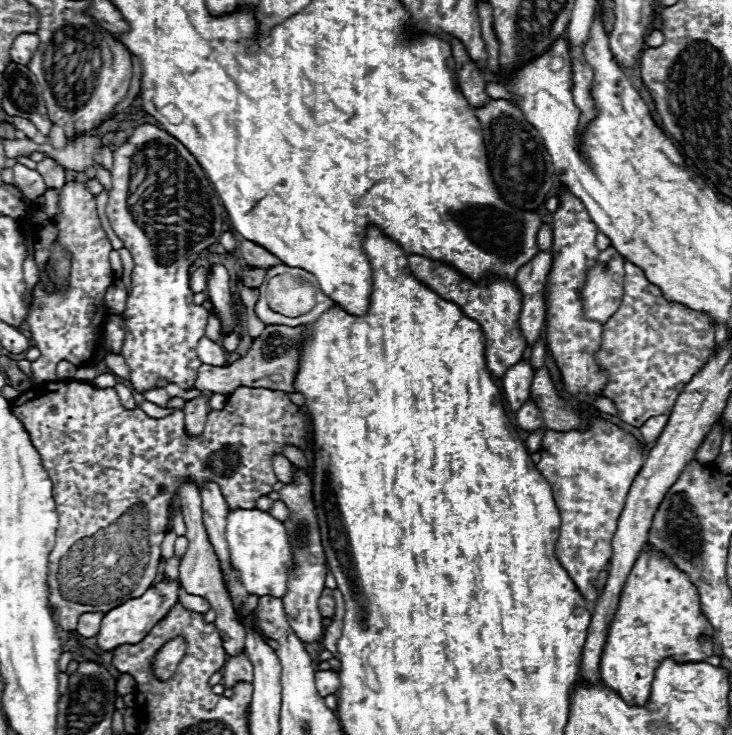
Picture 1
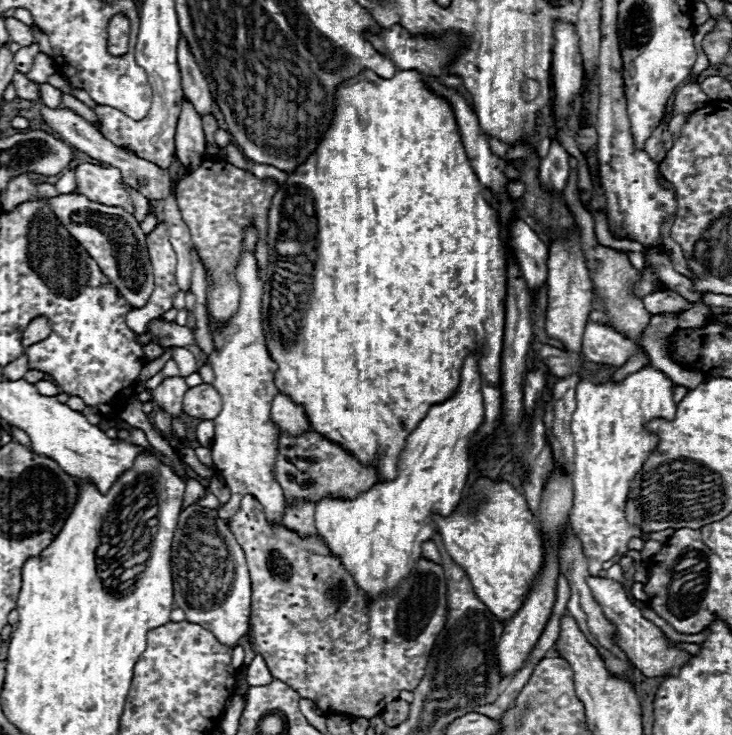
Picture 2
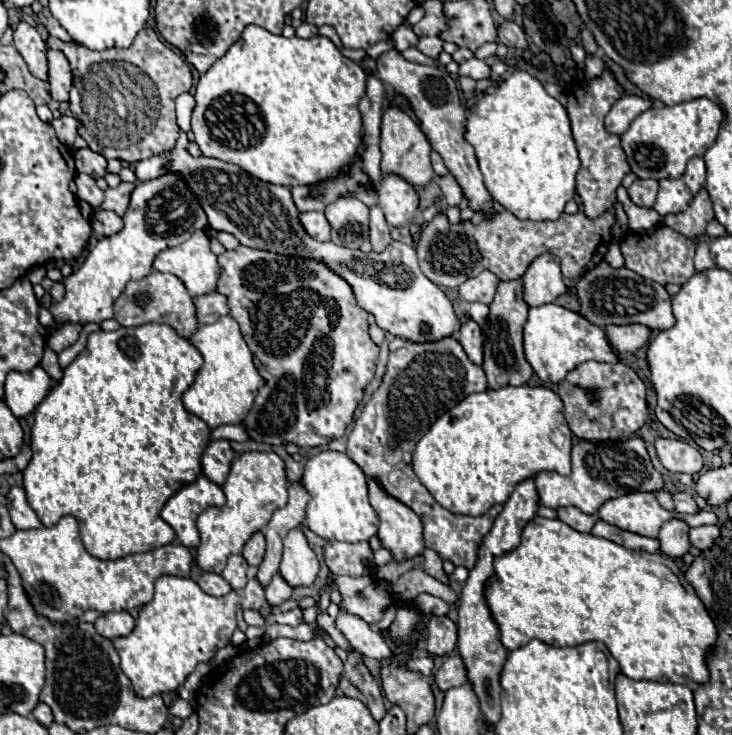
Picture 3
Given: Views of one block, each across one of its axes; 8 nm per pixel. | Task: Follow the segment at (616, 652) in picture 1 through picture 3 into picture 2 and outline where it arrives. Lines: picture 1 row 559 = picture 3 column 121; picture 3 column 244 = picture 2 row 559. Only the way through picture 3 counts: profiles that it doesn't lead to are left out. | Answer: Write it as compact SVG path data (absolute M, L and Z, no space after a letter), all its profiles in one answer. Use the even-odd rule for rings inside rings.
M644 366L628 374L620 382L614 382L612 376L608 378L608 382L602 382L602 384L594 384L590 378L578 382L576 410L572 412L572 438L574 438L572 476L574 476L576 496L574 496L574 508L572 508L570 522L572 522L574 536L582 542L582 552L588 560L588 572L592 572L594 576L598 576L606 560L610 560L616 554L628 552L626 544L632 536L642 536L638 528L634 528L632 524L626 524L622 516L622 508L626 506L630 480L634 478L638 468L642 468L646 456L650 456L650 452L654 450L654 444L658 444L658 440L648 440L650 436L646 432L646 424L652 418L672 420L676 414L676 402L674 402L672 388L674 388L672 378L652 366Z

